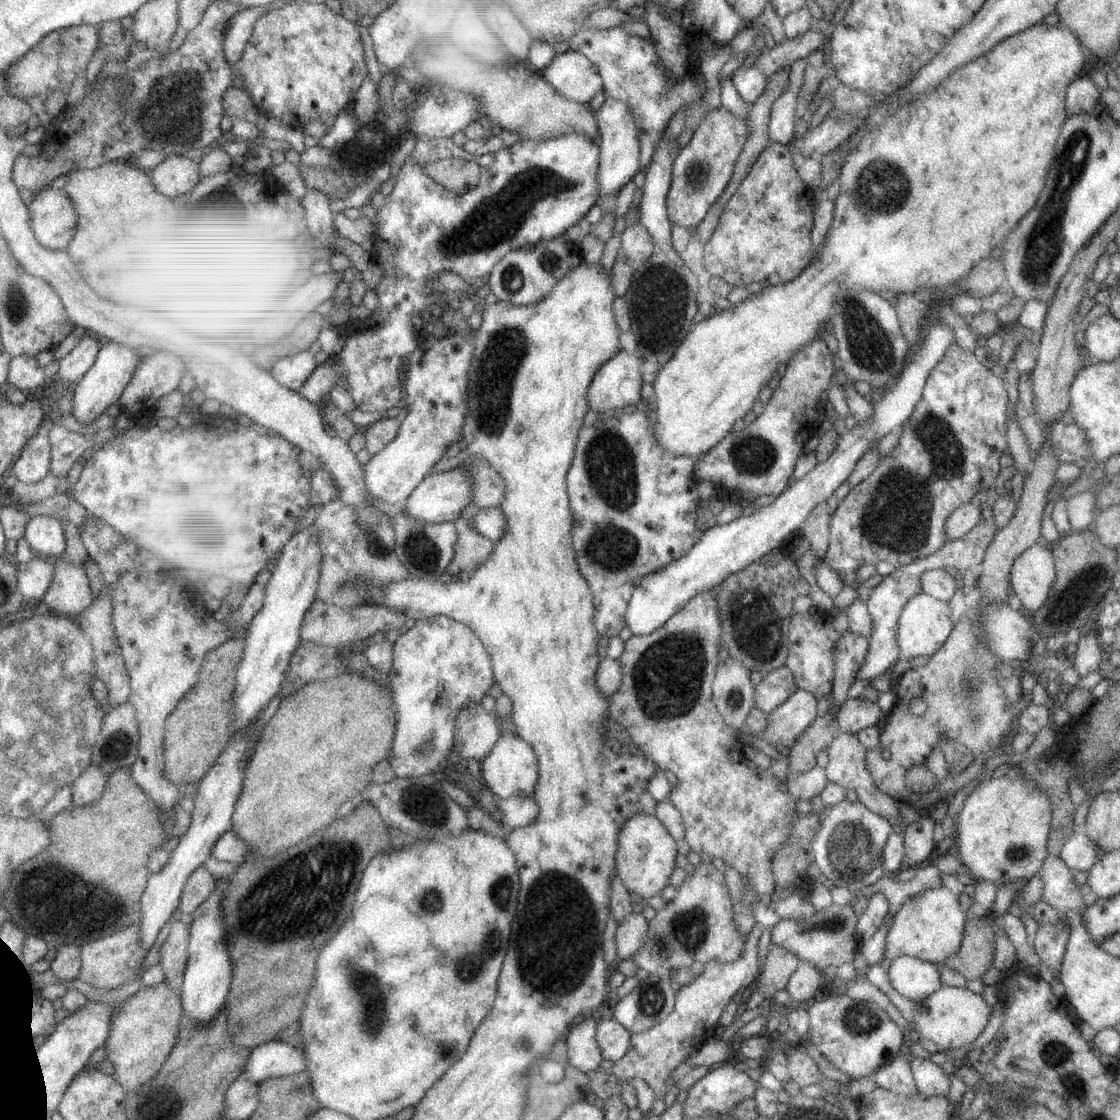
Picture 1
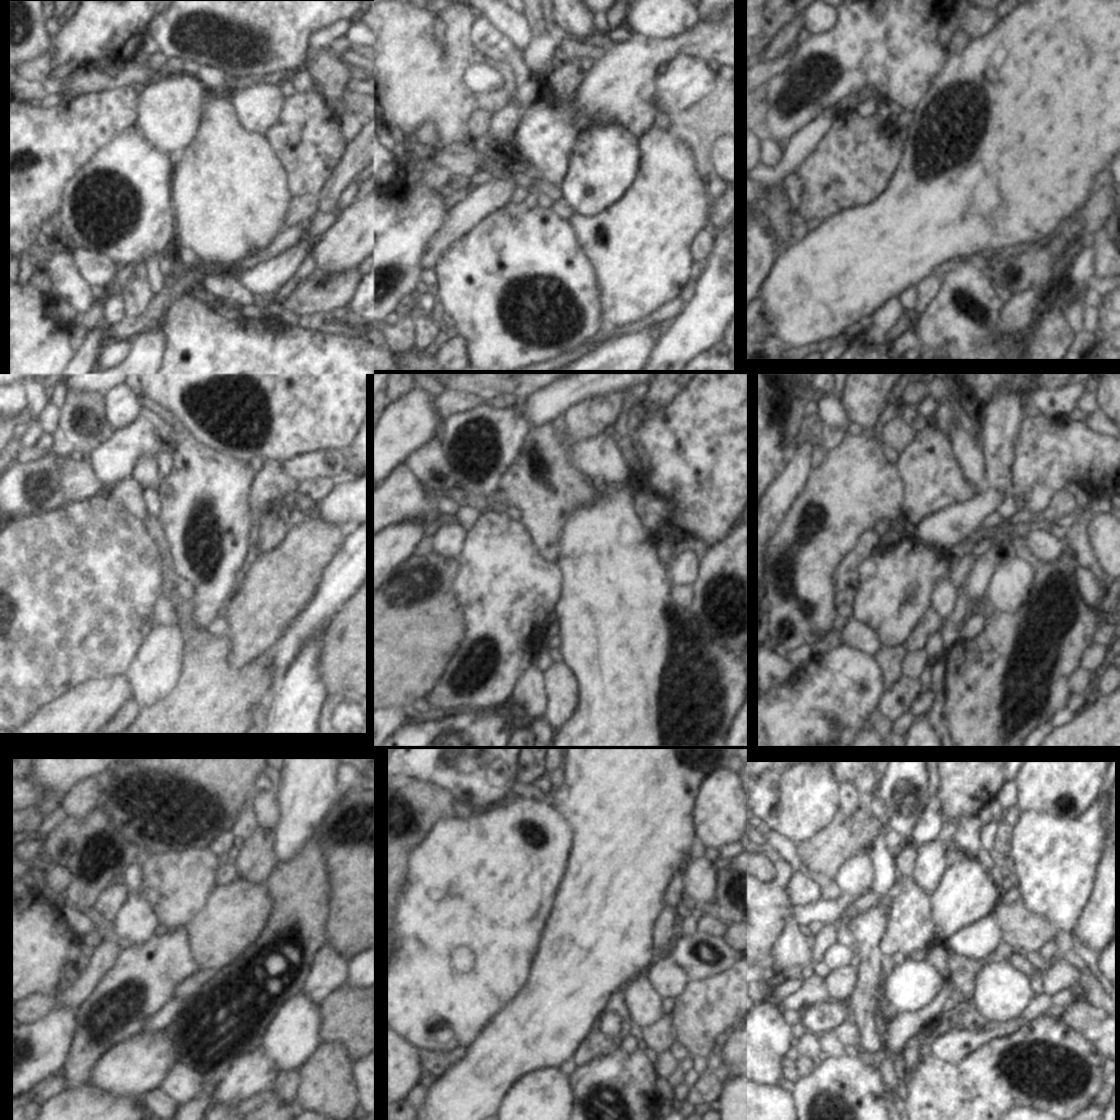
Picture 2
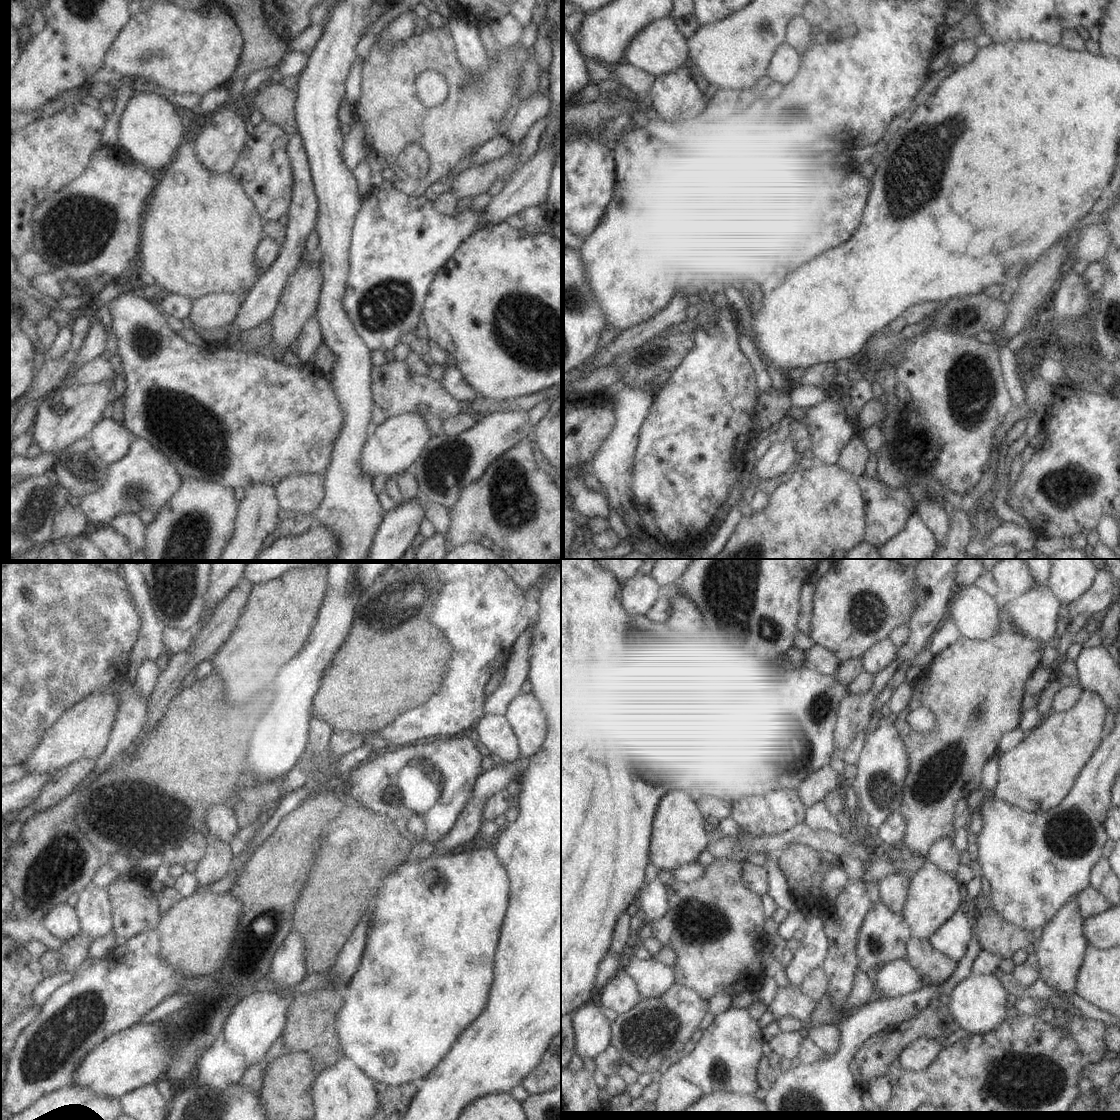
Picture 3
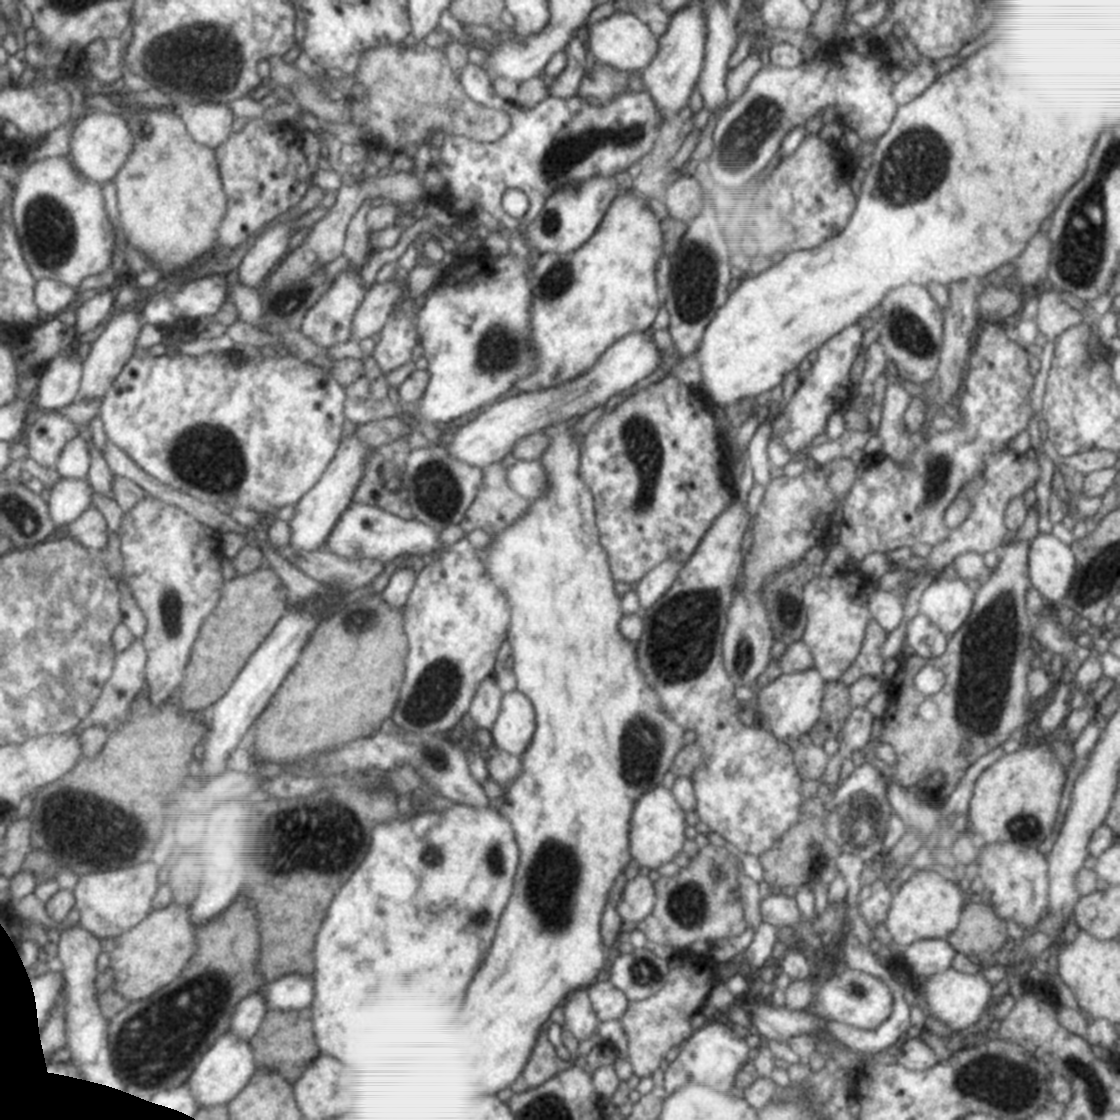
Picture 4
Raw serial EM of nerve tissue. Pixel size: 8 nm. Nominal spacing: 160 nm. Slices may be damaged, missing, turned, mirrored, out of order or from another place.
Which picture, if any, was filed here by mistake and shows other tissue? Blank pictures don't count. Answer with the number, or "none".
none

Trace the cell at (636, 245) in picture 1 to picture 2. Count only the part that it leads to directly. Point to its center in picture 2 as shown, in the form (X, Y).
(728, 156)

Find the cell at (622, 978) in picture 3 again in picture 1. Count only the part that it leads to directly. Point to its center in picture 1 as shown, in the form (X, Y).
(613, 1038)

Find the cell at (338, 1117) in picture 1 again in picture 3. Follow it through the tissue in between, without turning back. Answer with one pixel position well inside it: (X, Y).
(345, 1099)

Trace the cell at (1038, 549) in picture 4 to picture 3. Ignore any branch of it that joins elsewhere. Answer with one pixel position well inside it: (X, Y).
(1072, 572)

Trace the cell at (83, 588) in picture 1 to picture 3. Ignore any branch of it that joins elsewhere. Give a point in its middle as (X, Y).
(117, 547)

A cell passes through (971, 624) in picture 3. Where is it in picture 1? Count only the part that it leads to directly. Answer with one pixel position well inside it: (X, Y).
(924, 625)

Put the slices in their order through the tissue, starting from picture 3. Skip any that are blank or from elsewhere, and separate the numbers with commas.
3, 2, 4, 1

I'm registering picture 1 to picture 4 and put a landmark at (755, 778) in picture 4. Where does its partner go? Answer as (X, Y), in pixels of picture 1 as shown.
(753, 811)

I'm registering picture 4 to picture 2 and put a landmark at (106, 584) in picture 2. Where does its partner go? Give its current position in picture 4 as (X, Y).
(74, 624)

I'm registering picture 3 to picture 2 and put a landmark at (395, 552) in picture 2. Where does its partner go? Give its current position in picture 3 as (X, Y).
(357, 584)

